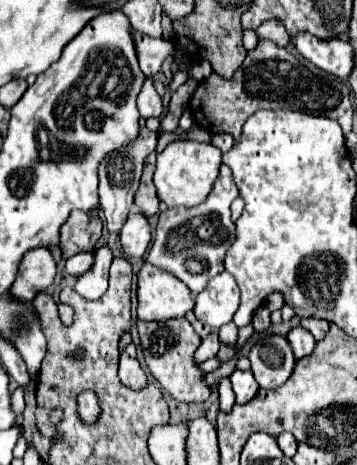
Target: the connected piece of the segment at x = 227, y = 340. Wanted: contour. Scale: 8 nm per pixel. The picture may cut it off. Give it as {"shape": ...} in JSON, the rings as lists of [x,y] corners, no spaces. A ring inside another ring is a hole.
{"shape":[[[229,322],[227,326],[221,326],[219,328],[219,340],[225,344],[225,346],[235,346],[235,342],[237,342],[237,326],[233,324],[233,322]]]}

